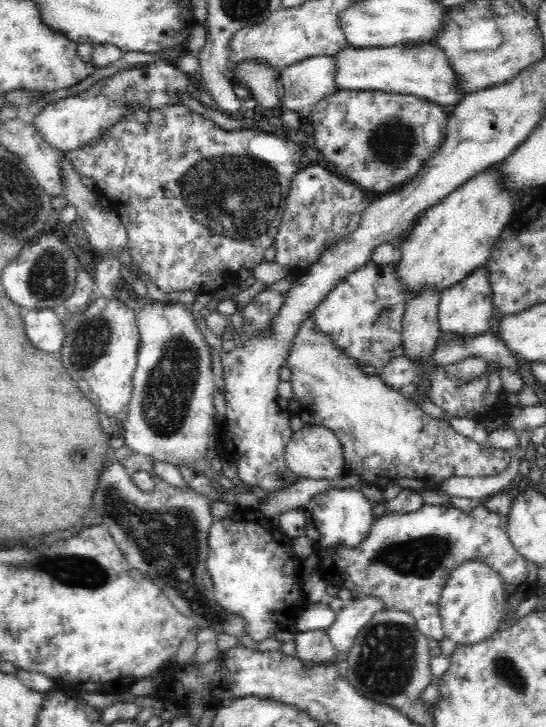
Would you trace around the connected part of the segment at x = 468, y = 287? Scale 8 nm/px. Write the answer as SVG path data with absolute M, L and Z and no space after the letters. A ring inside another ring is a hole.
M478 268L462 282L454 284L452 288L440 293L437 304L437 324L441 334L453 334L453 338L468 342L472 338L478 338L480 334L490 330L492 320L493 298L489 287L487 270Z

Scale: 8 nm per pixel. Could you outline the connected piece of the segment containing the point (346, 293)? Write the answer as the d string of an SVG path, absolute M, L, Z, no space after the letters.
M396 260L389 264L377 265L367 262L365 265L346 273L315 306L312 312L318 329L332 337L334 343L360 364L373 366L381 370L392 359L392 352L401 345L402 317L405 313L407 299L401 284L395 275Z

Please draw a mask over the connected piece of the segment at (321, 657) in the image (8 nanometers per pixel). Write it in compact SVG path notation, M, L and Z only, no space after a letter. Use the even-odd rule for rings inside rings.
M308 630L299 632L295 638L296 654L303 662L311 664L325 664L339 654L332 646L326 631Z

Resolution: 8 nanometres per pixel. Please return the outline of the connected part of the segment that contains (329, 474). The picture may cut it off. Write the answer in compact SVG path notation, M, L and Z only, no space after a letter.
M304 425L301 430L294 432L292 438L286 446L286 454L284 454L288 468L292 469L300 478L313 478L313 479L331 479L336 477L345 476L348 472L347 464L344 458L344 451L338 437L332 430L320 425Z

